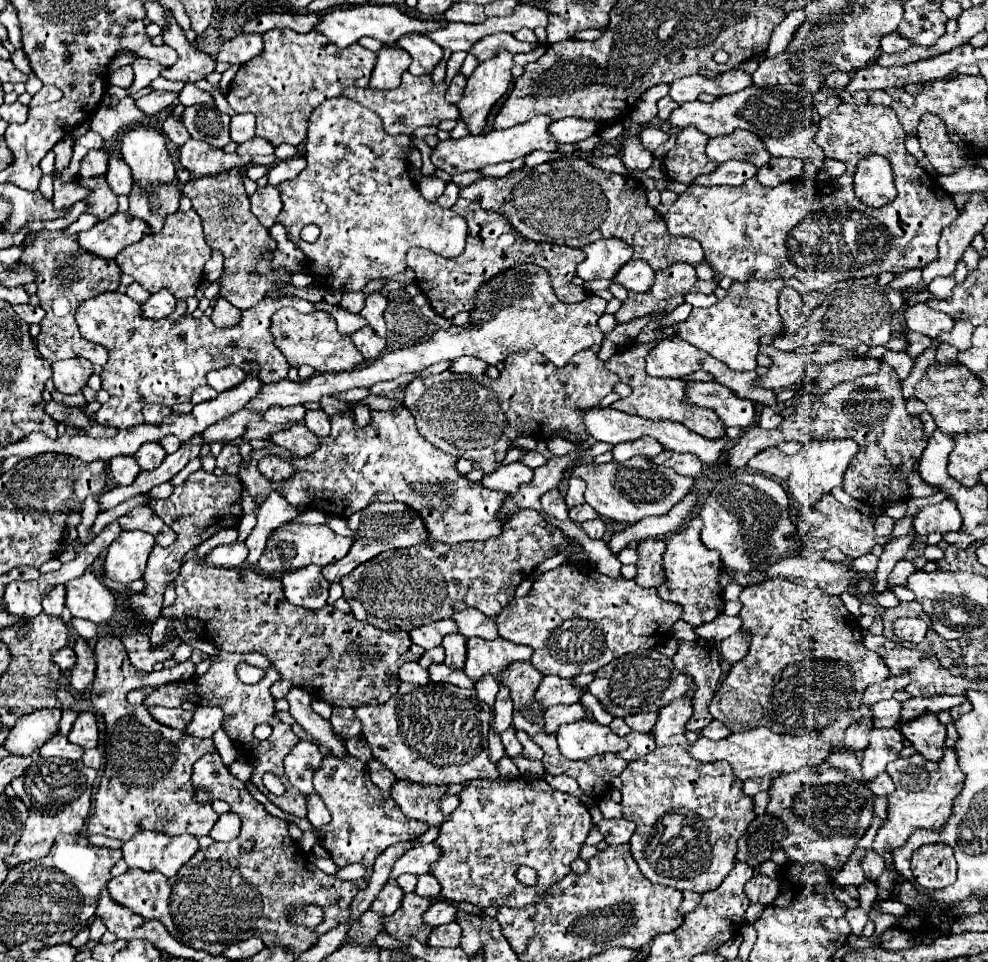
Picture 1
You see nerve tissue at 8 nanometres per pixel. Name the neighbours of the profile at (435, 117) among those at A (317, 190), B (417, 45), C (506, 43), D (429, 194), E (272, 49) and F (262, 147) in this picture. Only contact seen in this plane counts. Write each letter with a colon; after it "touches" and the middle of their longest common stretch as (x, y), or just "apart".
A: touches (377, 115)
B: touches (417, 75)
C: apart
D: apart
E: touches (354, 85)
F: apart

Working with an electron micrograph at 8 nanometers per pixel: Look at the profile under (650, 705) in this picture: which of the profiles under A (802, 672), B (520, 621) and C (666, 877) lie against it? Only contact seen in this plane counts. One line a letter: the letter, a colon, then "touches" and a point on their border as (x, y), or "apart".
A: apart
B: touches (623, 655)
C: touches (674, 699)

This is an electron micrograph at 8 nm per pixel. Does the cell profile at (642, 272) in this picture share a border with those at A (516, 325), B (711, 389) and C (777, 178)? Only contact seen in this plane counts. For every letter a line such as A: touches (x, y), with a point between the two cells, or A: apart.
A: apart
B: apart
C: apart

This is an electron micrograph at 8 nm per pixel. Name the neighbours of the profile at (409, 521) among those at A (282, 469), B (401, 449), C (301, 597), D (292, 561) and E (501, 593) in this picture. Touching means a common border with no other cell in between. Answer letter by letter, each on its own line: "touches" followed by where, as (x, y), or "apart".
A: apart
B: touches (401, 503)
C: touches (323, 575)
D: touches (341, 558)
E: touches (378, 555)

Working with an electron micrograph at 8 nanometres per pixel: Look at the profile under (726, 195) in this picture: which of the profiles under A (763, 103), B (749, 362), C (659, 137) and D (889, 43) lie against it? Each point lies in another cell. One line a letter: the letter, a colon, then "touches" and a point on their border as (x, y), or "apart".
A: touches (817, 142)
B: touches (759, 279)
C: apart
D: apart

